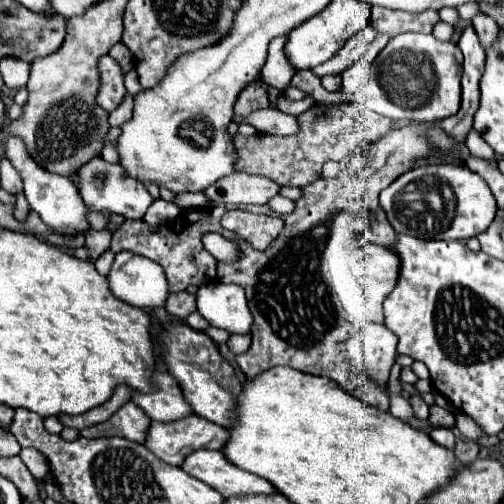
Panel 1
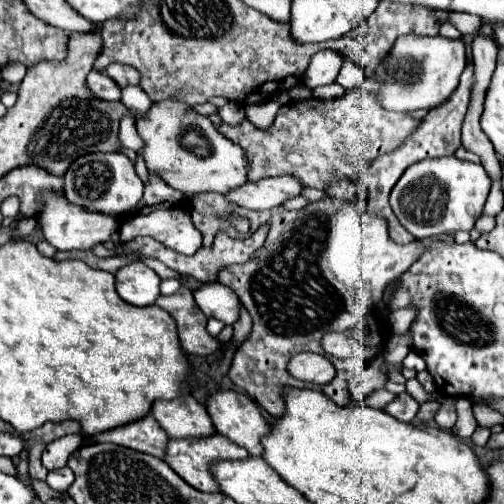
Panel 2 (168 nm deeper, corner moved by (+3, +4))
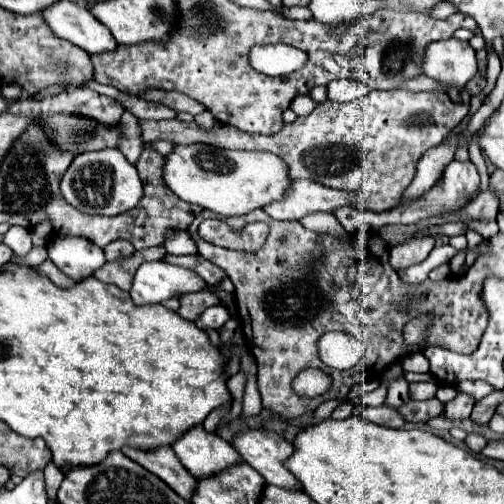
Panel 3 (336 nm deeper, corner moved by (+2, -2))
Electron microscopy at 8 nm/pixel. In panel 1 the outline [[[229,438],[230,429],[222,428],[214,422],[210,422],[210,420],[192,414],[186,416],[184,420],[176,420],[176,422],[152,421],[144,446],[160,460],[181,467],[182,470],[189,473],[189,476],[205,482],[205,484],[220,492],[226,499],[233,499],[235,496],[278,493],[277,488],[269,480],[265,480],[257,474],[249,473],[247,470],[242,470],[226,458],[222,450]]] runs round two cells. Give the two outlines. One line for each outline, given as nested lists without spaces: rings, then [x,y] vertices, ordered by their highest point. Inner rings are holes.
[[[192,414],[186,416],[184,420],[176,420],[176,422],[161,423],[152,421],[144,446],[165,463],[181,467],[185,458],[197,450],[222,451],[229,438],[230,429],[222,428],[214,422],[210,422],[210,420]]]
[[[202,449],[192,452],[185,458],[181,468],[189,476],[220,492],[226,499],[278,493],[269,480],[232,464],[222,451]]]

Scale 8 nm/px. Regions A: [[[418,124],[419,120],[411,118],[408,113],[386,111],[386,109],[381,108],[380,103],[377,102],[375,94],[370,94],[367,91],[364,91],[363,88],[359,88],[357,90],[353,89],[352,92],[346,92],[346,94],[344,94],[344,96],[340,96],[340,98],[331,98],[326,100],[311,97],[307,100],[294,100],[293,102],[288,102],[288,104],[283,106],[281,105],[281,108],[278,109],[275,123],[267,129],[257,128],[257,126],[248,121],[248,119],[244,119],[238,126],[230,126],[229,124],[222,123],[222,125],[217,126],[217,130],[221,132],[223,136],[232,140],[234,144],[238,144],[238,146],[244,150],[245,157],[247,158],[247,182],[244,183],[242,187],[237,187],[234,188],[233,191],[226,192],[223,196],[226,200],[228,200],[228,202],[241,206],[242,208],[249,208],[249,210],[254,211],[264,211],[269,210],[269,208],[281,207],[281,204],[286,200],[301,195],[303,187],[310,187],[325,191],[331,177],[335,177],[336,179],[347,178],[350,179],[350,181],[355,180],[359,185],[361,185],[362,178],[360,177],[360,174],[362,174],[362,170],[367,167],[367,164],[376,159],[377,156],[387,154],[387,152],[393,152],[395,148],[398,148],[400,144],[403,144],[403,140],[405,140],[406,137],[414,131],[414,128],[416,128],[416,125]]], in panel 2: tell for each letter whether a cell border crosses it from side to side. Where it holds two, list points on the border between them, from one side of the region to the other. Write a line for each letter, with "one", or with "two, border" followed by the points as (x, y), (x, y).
A: two, border (247, 181), (286, 174), (293, 175), (303, 186)

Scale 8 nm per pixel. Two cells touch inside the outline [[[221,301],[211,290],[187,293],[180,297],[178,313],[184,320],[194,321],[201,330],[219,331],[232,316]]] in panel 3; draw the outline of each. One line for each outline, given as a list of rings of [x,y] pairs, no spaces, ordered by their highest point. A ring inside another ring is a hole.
[[[211,290],[192,292],[180,297],[179,316],[184,320],[195,321],[199,315],[211,306],[222,305],[222,300]]]
[[[223,304],[211,306],[210,308],[207,308],[207,310],[204,310],[201,315],[195,319],[194,323],[198,328],[204,331],[209,329],[219,331],[231,316],[231,310]]]

